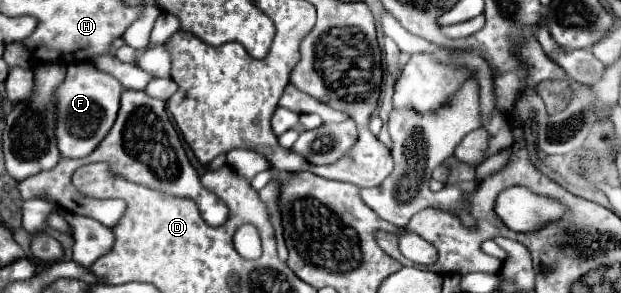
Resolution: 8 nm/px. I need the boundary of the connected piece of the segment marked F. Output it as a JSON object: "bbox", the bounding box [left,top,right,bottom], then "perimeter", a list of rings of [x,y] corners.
{"bbox":[53,63,119,159],"perimeter":[[[71,63],[67,77],[53,93],[53,105],[57,113],[57,149],[67,159],[79,159],[89,155],[99,141],[109,133],[119,111],[119,81],[111,75],[103,75],[91,63]]]}

